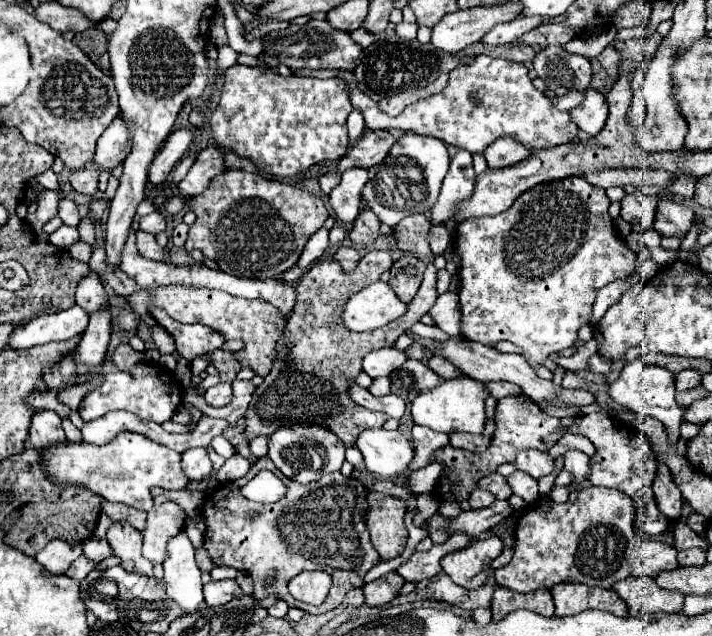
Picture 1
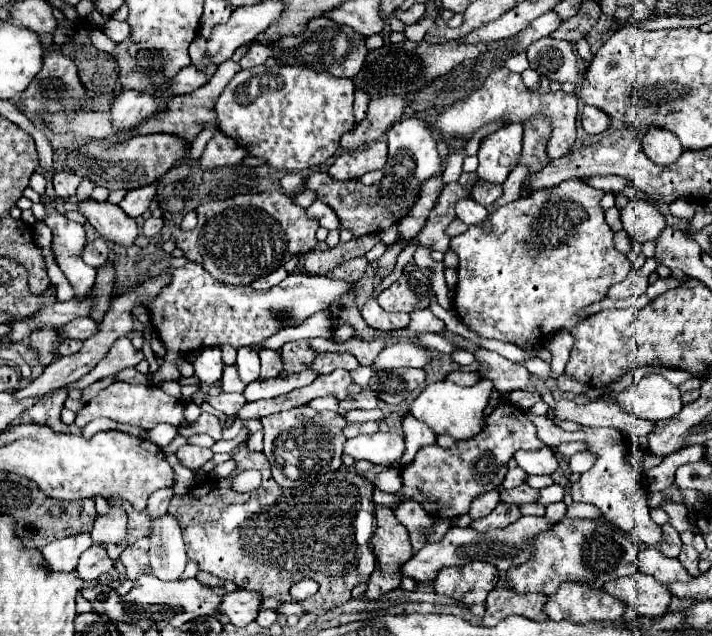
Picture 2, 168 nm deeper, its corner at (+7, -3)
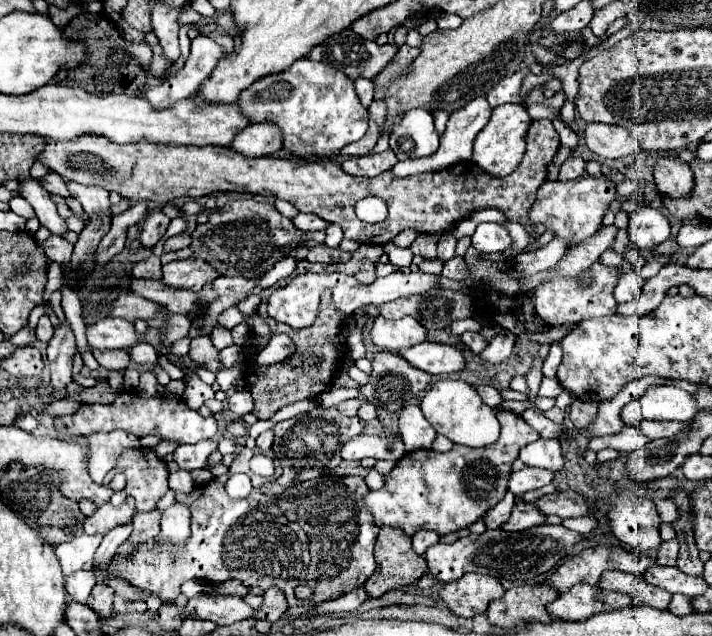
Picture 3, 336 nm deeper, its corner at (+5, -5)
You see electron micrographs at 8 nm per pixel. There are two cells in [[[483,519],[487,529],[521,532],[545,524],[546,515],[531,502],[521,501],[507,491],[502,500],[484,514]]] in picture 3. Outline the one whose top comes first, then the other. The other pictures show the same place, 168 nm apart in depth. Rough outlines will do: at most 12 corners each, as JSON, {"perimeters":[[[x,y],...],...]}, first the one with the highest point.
{"perimeters":[[[509,491],[484,514],[487,529],[508,521],[518,497]],[[519,499],[508,521],[506,532],[521,532],[545,524],[546,515],[531,502]]]}

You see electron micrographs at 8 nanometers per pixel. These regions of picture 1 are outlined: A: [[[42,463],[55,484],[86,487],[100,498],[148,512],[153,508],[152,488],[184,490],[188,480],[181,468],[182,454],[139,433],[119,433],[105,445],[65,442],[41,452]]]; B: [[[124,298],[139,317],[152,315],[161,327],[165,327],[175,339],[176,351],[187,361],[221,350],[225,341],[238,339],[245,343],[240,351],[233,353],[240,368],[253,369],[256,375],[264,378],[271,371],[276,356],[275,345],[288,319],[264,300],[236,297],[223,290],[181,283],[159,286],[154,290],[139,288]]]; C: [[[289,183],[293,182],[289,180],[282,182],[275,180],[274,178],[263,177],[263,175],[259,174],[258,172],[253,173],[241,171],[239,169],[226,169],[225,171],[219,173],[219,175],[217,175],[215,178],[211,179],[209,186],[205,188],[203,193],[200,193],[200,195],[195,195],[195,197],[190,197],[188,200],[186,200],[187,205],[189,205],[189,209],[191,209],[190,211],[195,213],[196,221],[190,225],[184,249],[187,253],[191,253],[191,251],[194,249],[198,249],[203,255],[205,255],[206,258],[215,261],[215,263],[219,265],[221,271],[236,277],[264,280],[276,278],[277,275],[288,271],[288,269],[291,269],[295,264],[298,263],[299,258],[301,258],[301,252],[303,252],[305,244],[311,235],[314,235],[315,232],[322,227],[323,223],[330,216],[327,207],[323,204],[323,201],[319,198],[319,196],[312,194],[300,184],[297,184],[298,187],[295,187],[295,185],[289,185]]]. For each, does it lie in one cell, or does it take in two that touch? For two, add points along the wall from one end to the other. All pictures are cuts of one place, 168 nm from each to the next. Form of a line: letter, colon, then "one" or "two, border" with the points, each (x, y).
A: one
B: two, border (151, 314), (150, 312), (157, 307), (179, 322), (202, 323), (215, 330), (224, 341)
C: one

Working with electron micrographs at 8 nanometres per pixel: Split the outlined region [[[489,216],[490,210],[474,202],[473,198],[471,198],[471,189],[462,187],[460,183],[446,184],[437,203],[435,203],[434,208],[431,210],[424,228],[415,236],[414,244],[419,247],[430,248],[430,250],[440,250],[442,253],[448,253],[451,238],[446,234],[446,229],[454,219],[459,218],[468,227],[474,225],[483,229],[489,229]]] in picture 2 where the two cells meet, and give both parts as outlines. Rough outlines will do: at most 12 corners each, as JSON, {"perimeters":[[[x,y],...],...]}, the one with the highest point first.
{"perimeters":[[[460,183],[446,184],[414,244],[448,253],[446,229],[456,203],[470,197]],[[463,198],[456,215],[468,227],[489,229],[490,210]]]}

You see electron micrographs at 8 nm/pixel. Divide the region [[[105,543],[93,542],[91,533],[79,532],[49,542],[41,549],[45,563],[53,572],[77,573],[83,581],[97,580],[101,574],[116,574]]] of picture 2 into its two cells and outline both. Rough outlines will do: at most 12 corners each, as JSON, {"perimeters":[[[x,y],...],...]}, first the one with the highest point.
{"perimeters":[[[91,533],[49,542],[41,552],[49,570],[76,571]],[[93,542],[75,571],[81,580],[116,574],[104,544]]]}

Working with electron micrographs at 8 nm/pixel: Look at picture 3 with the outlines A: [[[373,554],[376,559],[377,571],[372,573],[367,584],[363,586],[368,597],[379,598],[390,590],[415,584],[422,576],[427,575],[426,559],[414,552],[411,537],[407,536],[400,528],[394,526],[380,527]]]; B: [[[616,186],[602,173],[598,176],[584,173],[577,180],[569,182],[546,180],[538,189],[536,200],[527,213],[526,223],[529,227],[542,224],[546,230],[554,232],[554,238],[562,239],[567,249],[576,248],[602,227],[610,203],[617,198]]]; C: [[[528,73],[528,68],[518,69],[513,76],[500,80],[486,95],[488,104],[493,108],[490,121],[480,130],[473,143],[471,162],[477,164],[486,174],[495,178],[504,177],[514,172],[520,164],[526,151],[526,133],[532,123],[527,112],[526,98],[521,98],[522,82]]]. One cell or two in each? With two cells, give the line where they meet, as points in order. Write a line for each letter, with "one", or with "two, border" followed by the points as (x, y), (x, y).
A: one
B: one
C: two, border (525, 104), (507, 102), (493, 109)

